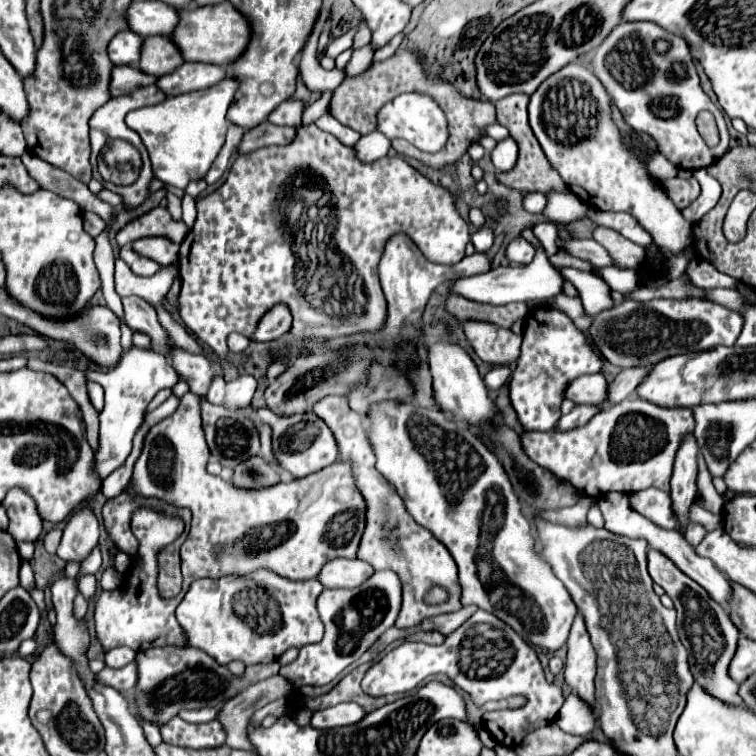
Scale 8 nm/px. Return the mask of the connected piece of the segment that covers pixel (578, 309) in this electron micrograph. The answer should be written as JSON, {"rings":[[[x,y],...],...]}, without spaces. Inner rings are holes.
{"rings":[[[557,295],[555,299],[547,301],[547,305],[549,305],[549,307],[553,307],[553,309],[559,309],[559,311],[563,311],[563,313],[567,313],[567,315],[571,317],[571,321],[573,321],[573,323],[575,323],[575,321],[579,321],[583,315],[587,315],[587,313],[585,313],[585,309],[583,309],[583,305],[581,305],[581,299],[579,299],[579,297]]]}

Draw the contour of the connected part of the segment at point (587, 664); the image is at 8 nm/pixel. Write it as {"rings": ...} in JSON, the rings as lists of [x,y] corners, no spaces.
{"rings":[[[579,613],[573,621],[569,639],[567,639],[567,663],[563,669],[565,681],[573,687],[573,691],[585,699],[587,703],[595,705],[595,685],[593,685],[593,677],[595,677],[595,649],[591,645],[583,615]]]}

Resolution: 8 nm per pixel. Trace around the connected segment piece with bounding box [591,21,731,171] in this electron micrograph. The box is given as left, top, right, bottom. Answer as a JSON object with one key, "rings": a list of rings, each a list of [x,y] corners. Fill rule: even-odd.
{"rings":[[[651,21],[621,23],[615,31],[611,31],[605,43],[597,47],[591,65],[607,91],[611,91],[625,123],[637,131],[653,135],[661,153],[677,167],[689,171],[705,169],[729,151],[731,137],[723,111],[711,103],[709,95],[703,91],[687,41],[679,35],[673,35]],[[703,109],[709,109],[715,115],[721,133],[721,143],[713,149],[705,143],[695,125],[695,119]]]}

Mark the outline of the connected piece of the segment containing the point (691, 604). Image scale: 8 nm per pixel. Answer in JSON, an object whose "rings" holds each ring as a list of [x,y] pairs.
{"rings":[[[651,549],[647,559],[649,559],[651,579],[657,585],[661,585],[675,603],[677,631],[679,631],[681,643],[689,651],[689,665],[691,665],[691,673],[693,673],[695,681],[701,683],[703,689],[711,697],[715,697],[727,705],[733,705],[733,707],[745,707],[743,699],[739,697],[739,683],[735,683],[729,675],[729,663],[737,651],[739,631],[731,623],[727,609],[723,609],[715,599],[711,599],[711,595],[707,595],[707,591],[699,583],[695,583],[691,577],[687,577],[683,571],[679,571],[679,567],[675,567],[675,563],[671,559],[667,559],[665,555],[661,555],[659,551]]]}

